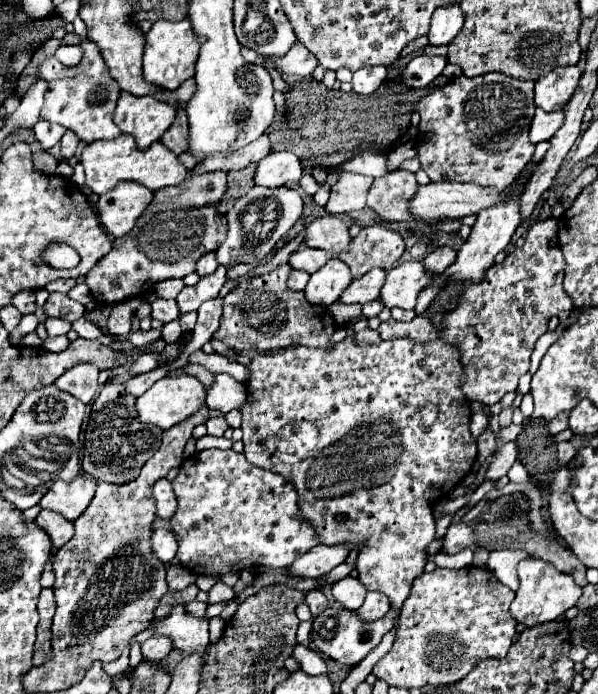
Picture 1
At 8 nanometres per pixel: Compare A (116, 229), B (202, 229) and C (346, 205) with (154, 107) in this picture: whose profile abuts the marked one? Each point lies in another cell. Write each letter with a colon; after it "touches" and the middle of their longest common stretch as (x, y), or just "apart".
A: apart
B: apart
C: apart

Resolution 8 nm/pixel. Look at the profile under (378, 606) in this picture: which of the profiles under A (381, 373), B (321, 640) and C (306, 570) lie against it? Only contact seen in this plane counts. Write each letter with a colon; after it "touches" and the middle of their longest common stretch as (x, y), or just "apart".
A: touches (384, 594)
B: touches (372, 621)
C: apart

